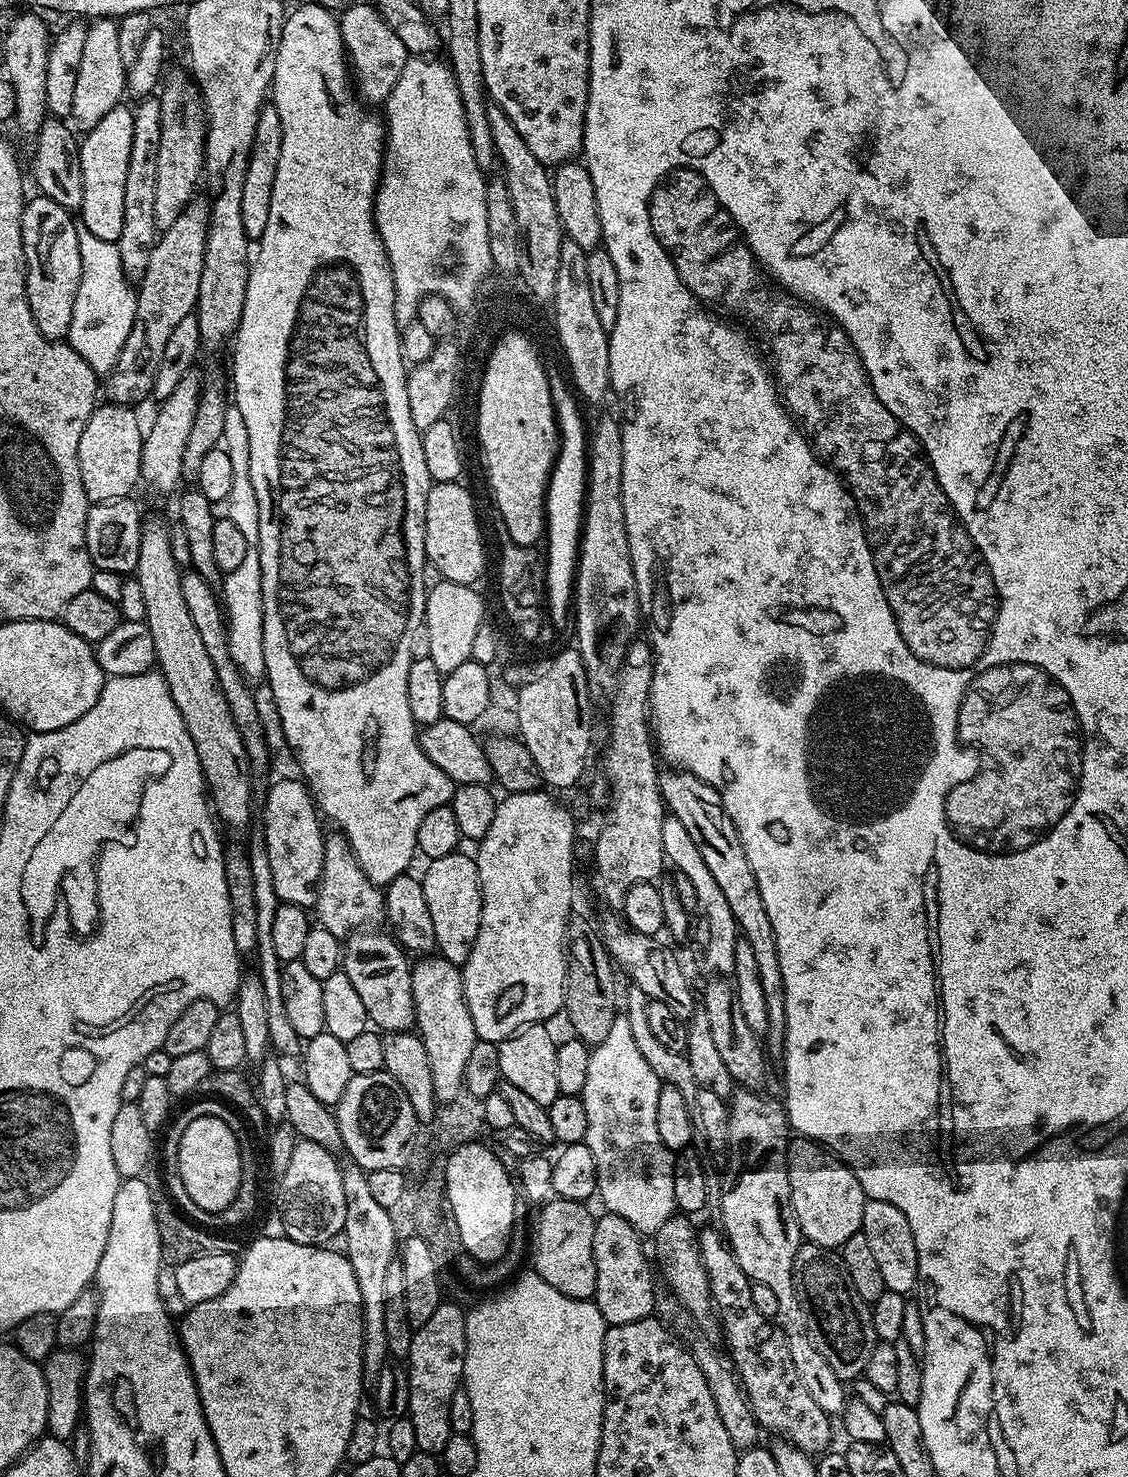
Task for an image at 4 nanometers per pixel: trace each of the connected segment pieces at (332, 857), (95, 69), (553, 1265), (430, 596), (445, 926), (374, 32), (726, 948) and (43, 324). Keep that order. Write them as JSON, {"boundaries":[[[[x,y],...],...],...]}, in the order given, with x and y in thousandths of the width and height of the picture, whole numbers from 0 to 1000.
{"boundaries":[[[[301,565],[292,565],[287,569],[287,583],[285,594],[280,609],[278,620],[281,620],[283,628],[293,630],[293,632],[308,635],[316,630],[325,629],[333,622],[340,620],[340,605],[321,589],[314,581],[309,569]]],[[[82,13],[78,16],[76,29],[73,33],[73,42],[69,45],[69,56],[66,58],[66,72],[63,81],[72,84],[72,87],[77,88],[90,83],[93,77],[98,77],[108,70],[112,65],[112,45],[108,42],[106,32],[105,32],[105,16],[102,13]]],[[[489,811],[478,819],[475,835],[472,837],[471,858],[481,867],[488,868],[491,873],[510,880],[525,880],[528,877],[528,861],[527,860],[526,821],[521,821],[513,812]]],[[[391,392],[379,399],[376,408],[376,422],[381,428],[380,445],[388,451],[388,454],[396,456],[402,451],[410,451],[410,448],[418,446],[420,440],[420,429],[424,429],[424,424],[430,422],[429,406],[422,401],[418,395],[407,395]]],[[[411,575],[395,578],[395,581],[379,582],[376,593],[372,596],[374,605],[378,605],[378,614],[385,624],[387,645],[405,654],[410,654],[417,649],[420,635],[424,635],[424,627],[427,622],[427,605],[424,586]]],[[[309,2],[301,9],[300,13],[305,34],[309,36],[310,49],[314,52],[315,62],[327,71],[340,71],[349,61],[354,51],[356,51],[356,45],[360,45],[363,36],[347,18],[340,14],[336,7],[330,5],[329,2]]],[[[595,551],[590,552],[587,557],[587,575],[590,583],[595,587],[597,585],[602,592],[612,594],[615,600],[615,616],[612,618],[613,626],[610,630],[610,636],[617,644],[621,654],[628,657],[628,659],[634,659],[638,662],[648,661],[651,657],[651,640],[654,636],[651,619],[647,619],[647,613],[644,611],[644,607],[637,601],[633,592],[629,592],[619,573],[615,573],[612,564],[605,560],[605,557],[601,557],[601,554],[598,554]]],[[[32,131],[21,139],[20,167],[23,172],[23,202],[34,223],[43,230],[57,230],[66,215],[66,202],[73,188],[73,172],[69,172],[68,150],[59,141]]]]}

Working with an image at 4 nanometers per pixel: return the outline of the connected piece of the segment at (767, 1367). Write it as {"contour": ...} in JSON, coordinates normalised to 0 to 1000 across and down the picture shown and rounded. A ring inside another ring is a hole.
{"contour":[[[628,831],[618,836],[622,857],[626,857],[626,865],[629,868],[631,885],[637,892],[637,898],[642,898],[642,907],[645,909],[645,917],[656,937],[663,945],[663,951],[675,968],[689,970],[707,982],[717,984],[735,982],[738,962],[718,947],[718,941],[711,938],[707,928],[700,920],[700,911],[697,911],[695,901],[682,892],[668,887],[667,867],[654,857],[654,852],[649,848],[645,840],[637,833]],[[636,834],[636,835],[635,835]],[[649,917],[649,918],[648,918]]]}

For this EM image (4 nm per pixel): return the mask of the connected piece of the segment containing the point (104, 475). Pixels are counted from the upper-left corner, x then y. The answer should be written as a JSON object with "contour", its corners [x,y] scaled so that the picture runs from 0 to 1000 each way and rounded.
{"contour":[[[92,272],[86,275],[76,286],[76,291],[73,291],[73,297],[69,299],[69,318],[73,318],[73,332],[76,332],[79,342],[90,341],[104,339],[109,336],[117,336],[121,328],[125,327],[124,316],[126,316],[126,302],[129,290],[124,290],[124,284],[121,282],[121,277],[112,274]]]}

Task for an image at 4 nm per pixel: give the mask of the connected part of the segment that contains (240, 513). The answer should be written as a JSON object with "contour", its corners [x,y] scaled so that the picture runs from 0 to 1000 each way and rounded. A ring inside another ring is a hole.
{"contour":[[[207,275],[200,278],[200,288],[197,303],[204,307],[204,313],[207,318],[207,329],[204,336],[206,347],[204,351],[215,362],[218,364],[218,382],[211,383],[208,389],[202,389],[199,392],[197,401],[197,412],[200,418],[202,436],[207,448],[221,461],[230,462],[235,460],[236,445],[232,427],[234,426],[234,414],[232,413],[232,383],[229,369],[229,337],[225,334],[225,326],[220,325],[222,318],[222,294],[218,294],[218,286]]]}

